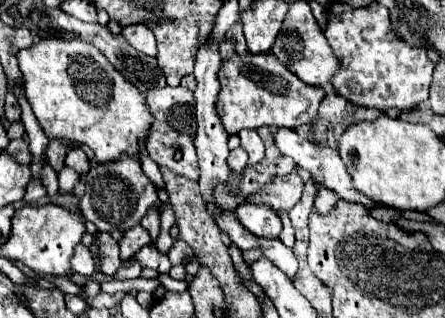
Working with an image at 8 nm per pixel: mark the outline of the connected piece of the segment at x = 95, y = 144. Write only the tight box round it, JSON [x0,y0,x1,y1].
[17,40,151,164]

